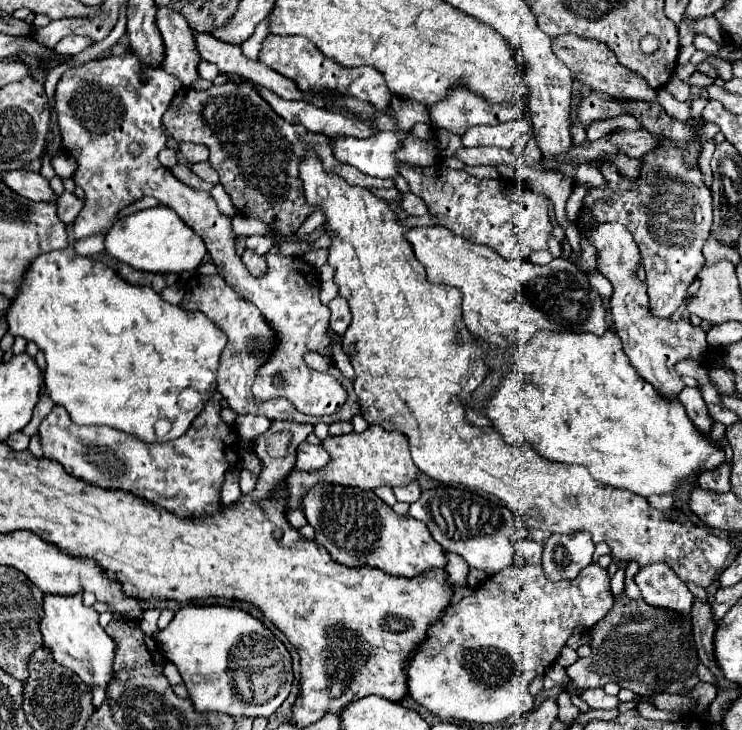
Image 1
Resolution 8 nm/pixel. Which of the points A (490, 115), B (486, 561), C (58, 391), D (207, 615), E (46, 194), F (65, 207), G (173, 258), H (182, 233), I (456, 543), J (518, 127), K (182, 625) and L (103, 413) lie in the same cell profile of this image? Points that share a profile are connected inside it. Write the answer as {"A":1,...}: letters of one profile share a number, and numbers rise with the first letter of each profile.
{"A":1,"B":2,"C":3,"D":4,"E":5,"F":6,"G":7,"H":7,"I":2,"J":8,"K":4,"L":3}

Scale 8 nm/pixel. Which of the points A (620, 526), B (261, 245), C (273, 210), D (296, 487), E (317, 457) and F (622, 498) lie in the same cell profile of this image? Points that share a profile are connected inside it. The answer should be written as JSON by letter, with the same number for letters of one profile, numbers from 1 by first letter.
{"A":1,"B":2,"C":3,"D":4,"E":5,"F":1}

